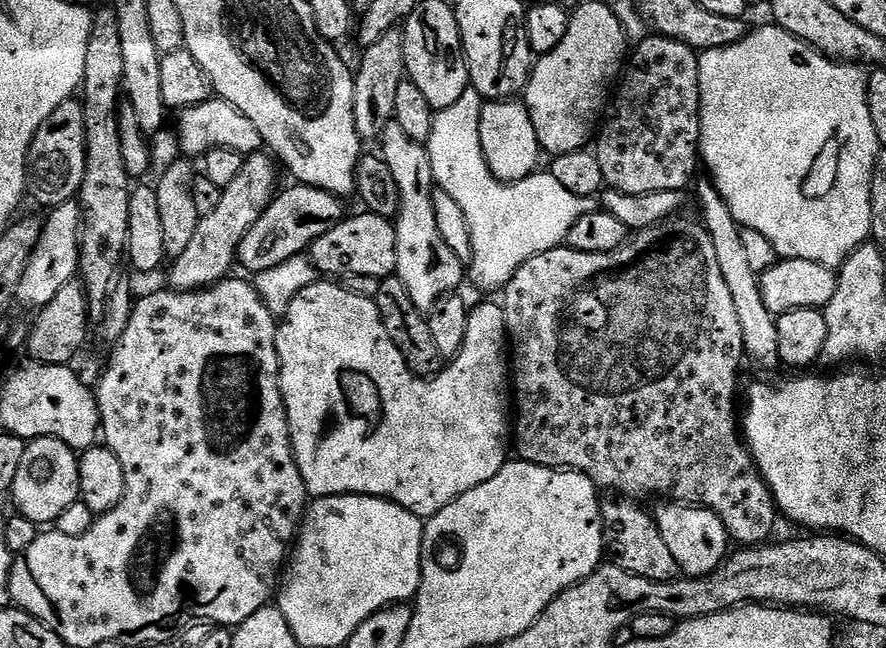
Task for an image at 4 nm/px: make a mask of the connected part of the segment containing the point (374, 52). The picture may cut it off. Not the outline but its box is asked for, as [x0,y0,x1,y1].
[354,27,406,141]

